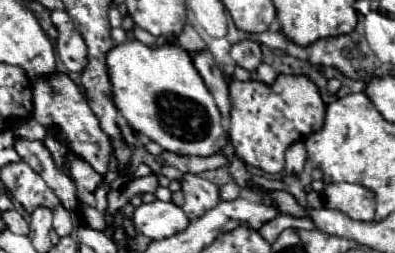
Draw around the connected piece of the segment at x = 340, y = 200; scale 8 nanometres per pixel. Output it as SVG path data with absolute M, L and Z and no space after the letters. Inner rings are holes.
M329 183L323 191L323 199L327 209L337 209L355 221L369 223L375 219L373 191L365 189L363 185Z

